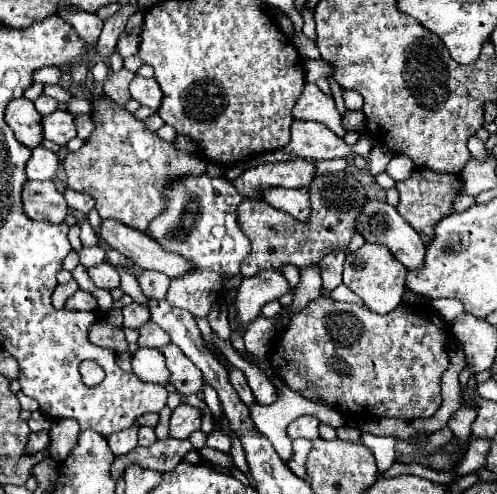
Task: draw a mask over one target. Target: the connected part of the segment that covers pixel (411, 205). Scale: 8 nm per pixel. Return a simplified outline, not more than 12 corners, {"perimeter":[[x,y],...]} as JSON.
{"perimeter":[[418,167],[398,213],[426,237],[452,213],[460,177]]}

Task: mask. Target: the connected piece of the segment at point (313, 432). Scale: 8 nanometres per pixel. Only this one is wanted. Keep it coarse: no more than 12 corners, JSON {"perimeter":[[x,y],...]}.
{"perimeter":[[302,415],[288,425],[290,439],[318,437],[318,419]]}

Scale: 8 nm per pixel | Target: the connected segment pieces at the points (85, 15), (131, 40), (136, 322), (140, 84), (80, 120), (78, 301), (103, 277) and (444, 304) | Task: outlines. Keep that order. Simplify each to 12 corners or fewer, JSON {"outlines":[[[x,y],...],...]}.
{"outlines":[[[76,9],[58,14],[74,27],[79,37],[97,43],[104,21],[97,15]],[[122,35],[116,53],[130,57],[138,53],[138,37]],[[124,307],[124,327],[138,331],[150,319],[146,307]],[[136,75],[130,93],[150,109],[158,109],[162,91],[154,79]],[[78,115],[76,133],[82,141],[92,135],[94,121],[90,115]],[[76,291],[66,303],[68,311],[94,311],[96,299]],[[110,263],[90,267],[96,287],[120,287],[120,275]],[[438,299],[432,305],[448,325],[462,317],[458,299]]]}

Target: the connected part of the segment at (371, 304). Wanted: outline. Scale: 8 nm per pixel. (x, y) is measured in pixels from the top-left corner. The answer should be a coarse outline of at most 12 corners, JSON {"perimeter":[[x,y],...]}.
{"perimeter":[[364,243],[344,261],[344,285],[370,311],[402,303],[406,267]]}

